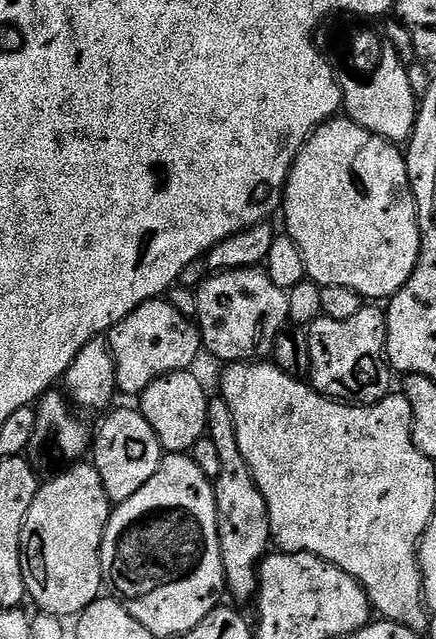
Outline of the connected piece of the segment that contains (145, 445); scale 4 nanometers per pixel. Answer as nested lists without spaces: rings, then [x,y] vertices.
[[[122,407],[119,411],[113,411],[111,410],[105,416],[107,419],[99,425],[98,435],[96,431],[93,436],[92,456],[94,455],[94,459],[92,458],[92,466],[96,469],[96,473],[100,475],[100,481],[108,493],[111,504],[117,505],[128,501],[128,497],[132,497],[132,493],[144,489],[144,485],[148,485],[148,481],[152,481],[156,469],[163,461],[164,452],[156,433],[152,433],[152,425],[148,425],[148,421],[142,416],[141,410],[129,411],[128,408]]]

